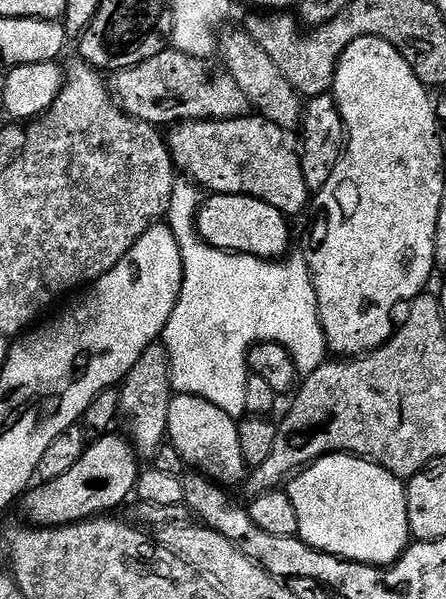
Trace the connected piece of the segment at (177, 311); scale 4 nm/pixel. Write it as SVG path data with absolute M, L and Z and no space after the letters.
M180 180L172 187L166 224L182 251L184 282L162 334L162 344L170 359L173 390L216 401L218 395L212 390L216 385L216 361L228 365L229 370L220 373L220 385L228 389L232 385L232 373L245 372L249 349L261 341L275 341L286 347L294 359L297 374L318 371L329 352L308 266L295 265L289 259L263 261L260 257L227 253L207 245L196 229L201 190L191 180Z

